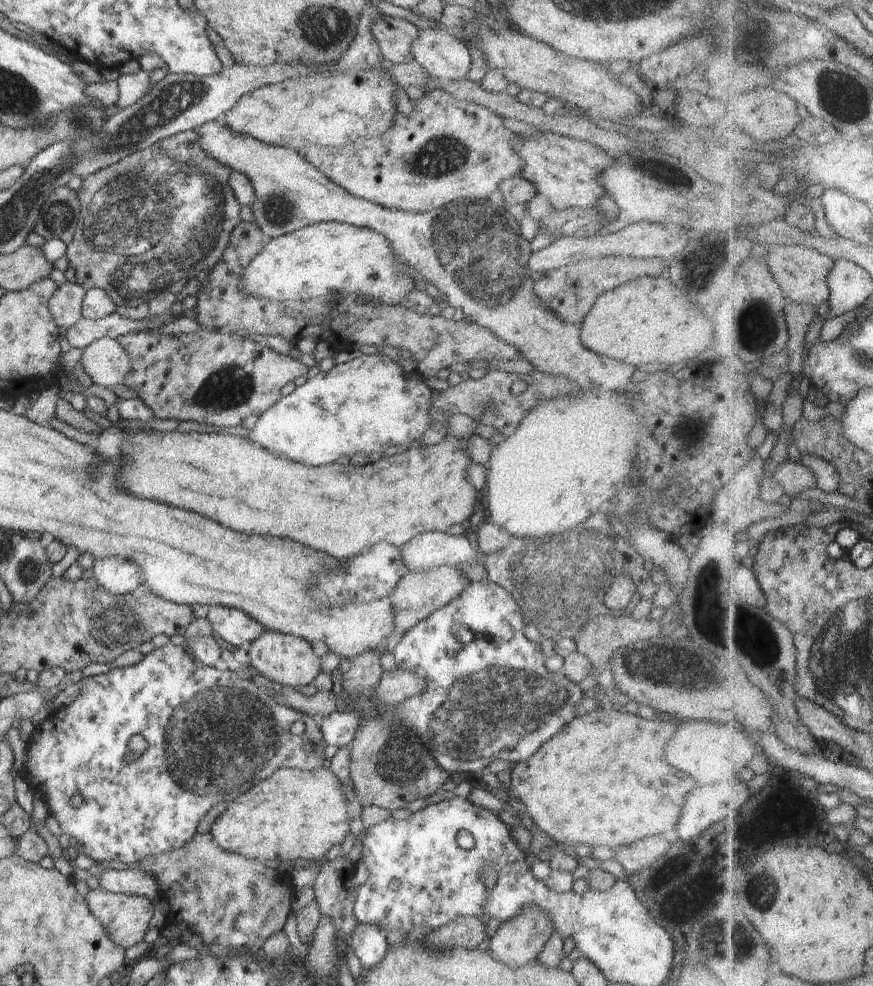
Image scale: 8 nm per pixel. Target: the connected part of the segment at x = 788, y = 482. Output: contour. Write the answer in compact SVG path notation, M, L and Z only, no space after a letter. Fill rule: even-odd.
M792 459L785 460L783 465L777 466L774 476L785 486L789 496L798 495L798 490L812 490L818 488L817 474L804 462L794 462Z

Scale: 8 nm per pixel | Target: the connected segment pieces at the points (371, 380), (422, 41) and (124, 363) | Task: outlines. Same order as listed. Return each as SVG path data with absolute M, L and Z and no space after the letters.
M381 353L377 355L363 354L350 362L335 365L329 372L325 373L320 371L317 376L308 379L304 385L296 387L294 392L291 392L288 396L281 397L275 405L272 405L262 416L259 416L259 419L256 421L256 424L253 424L253 427L250 429L251 432L247 437L272 454L289 458L309 467L319 467L334 462L350 461L350 458L357 453L364 453L364 456L368 456L372 452L384 452L392 444L396 444L400 450L401 447L404 450L414 448L416 447L415 444L422 438L424 431L427 431L427 428L433 423L429 415L429 404L433 390L430 390L426 386L424 378L418 372L413 374L415 378L412 380L408 380L404 375L400 362Z
M442 25L419 29L411 53L430 77L442 81L466 79L472 62L467 46Z
M102 337L84 347L80 361L84 372L94 383L109 389L123 386L124 377L131 367L128 353L118 341L108 337Z

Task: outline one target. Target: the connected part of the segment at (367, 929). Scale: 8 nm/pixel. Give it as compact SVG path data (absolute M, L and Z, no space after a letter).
M358 922L351 935L350 946L353 950L351 961L354 968L368 970L386 956L390 946L386 943L386 934L379 924Z

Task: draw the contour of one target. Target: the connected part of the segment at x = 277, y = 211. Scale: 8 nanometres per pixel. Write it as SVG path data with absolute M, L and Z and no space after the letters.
M210 121L194 129L199 145L218 162L233 171L244 173L254 187L255 197L251 204L253 221L260 227L266 240L300 230L318 223L348 223L360 228L376 230L384 235L393 251L410 267L418 270L420 278L434 284L449 306L460 308L465 318L478 326L488 329L510 346L515 346L519 354L534 367L552 376L569 376L578 383L580 389L604 386L606 390L624 390L636 366L600 356L582 344L580 326L562 320L533 289L527 267L520 265L520 246L526 242L520 234L519 225L506 211L506 206L498 207L488 198L457 200L430 212L413 213L382 208L367 200L352 196L341 186L334 184L293 148L264 144L255 138L234 133L222 121Z

